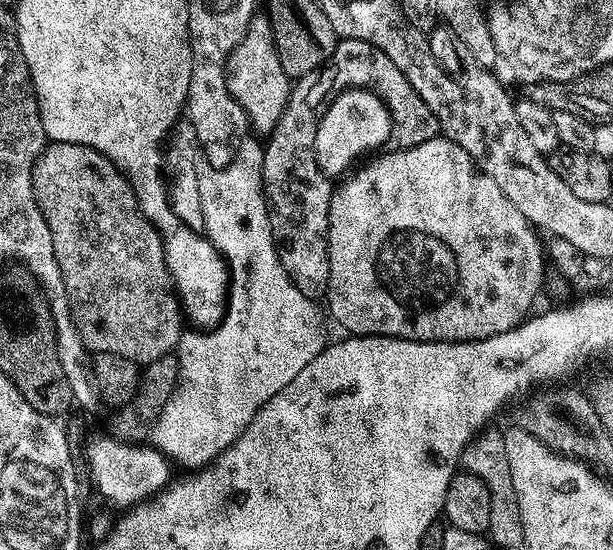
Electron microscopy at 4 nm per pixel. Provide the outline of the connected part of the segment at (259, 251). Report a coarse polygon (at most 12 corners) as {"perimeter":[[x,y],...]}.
{"perimeter":[[262,148],[202,166],[234,290],[182,334],[152,446],[205,465],[327,346],[279,261]]}

